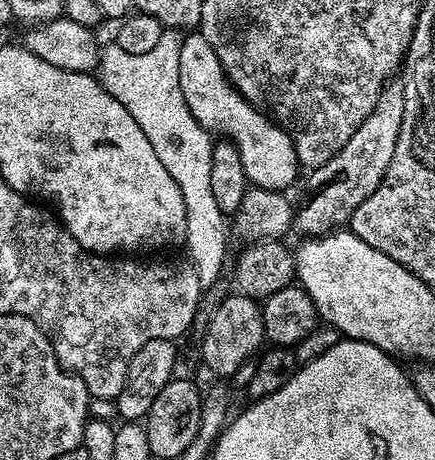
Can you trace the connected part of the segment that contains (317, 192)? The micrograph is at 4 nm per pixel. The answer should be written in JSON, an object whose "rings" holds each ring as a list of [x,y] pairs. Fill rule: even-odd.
{"rings":[[[399,80],[387,82],[382,87],[373,110],[361,122],[359,128],[352,133],[351,140],[347,140],[347,144],[343,144],[343,148],[339,148],[339,152],[335,156],[331,156],[331,160],[327,160],[327,164],[316,167],[310,173],[313,175],[309,178],[309,195],[306,196],[302,206],[296,207],[293,216],[292,229],[294,231],[298,230],[299,233],[305,234],[301,236],[320,236],[344,227],[348,223],[355,208],[359,208],[359,204],[363,204],[363,200],[367,200],[367,196],[371,196],[371,192],[375,192],[379,188],[379,184],[391,164],[391,156],[395,156],[395,144],[398,140],[399,128],[402,126],[404,107],[404,83]]]}

